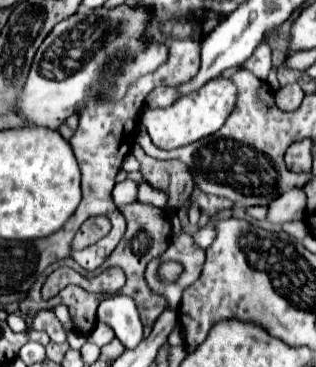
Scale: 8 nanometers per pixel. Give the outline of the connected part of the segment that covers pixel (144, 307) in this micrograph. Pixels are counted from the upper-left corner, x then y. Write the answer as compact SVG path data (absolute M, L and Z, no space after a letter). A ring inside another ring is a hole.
M138 201L132 203L132 205L118 207L118 211L124 213L124 217L128 221L128 229L126 229L124 239L118 243L118 247L112 251L112 255L102 265L102 269L120 267L126 273L126 285L122 287L122 295L128 295L136 301L142 325L154 325L156 315L160 315L164 311L166 303L164 303L164 297L150 291L150 287L144 279L144 271L146 271L146 265L152 259L160 257L166 251L166 245L170 243L170 235L172 235L172 223L170 223L170 217L164 209L158 209L154 205L144 205L144 203L138 203Z

